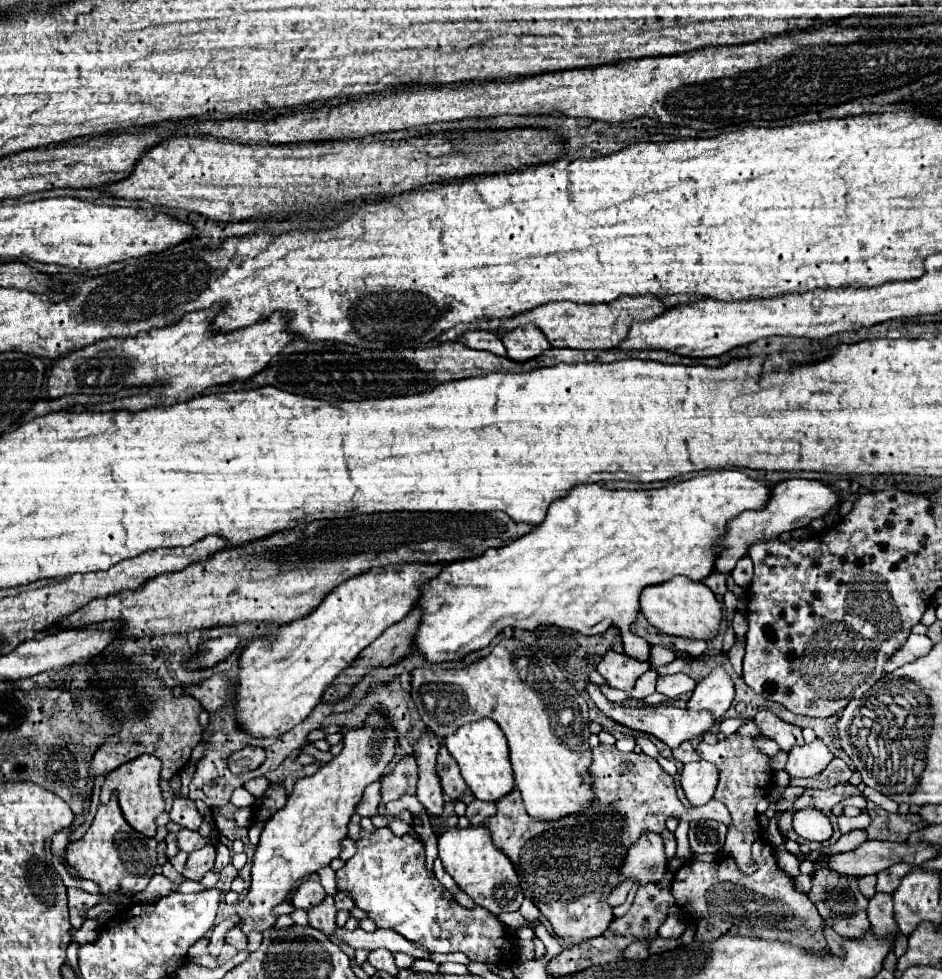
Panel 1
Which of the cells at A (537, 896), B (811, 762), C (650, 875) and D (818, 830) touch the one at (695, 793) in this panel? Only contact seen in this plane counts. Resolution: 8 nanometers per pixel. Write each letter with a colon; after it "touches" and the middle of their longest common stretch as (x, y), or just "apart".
A: touches (703, 804)
B: apart
C: apart
D: apart

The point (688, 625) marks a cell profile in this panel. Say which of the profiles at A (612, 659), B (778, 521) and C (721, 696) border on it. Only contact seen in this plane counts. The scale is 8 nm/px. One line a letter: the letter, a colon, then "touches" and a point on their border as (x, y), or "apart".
A: apart
B: touches (663, 582)
C: apart

